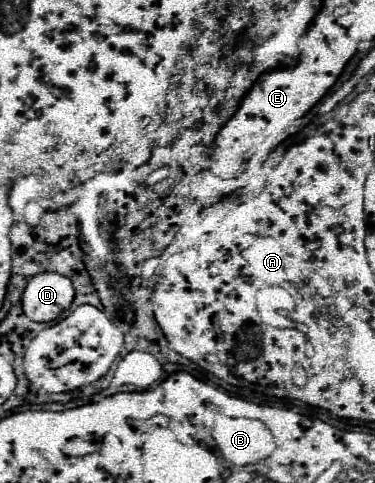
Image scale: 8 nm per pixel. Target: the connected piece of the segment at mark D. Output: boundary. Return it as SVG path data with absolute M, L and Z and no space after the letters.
M38 273L22 293L22 307L32 321L52 321L72 305L72 299L70 279L58 273Z

